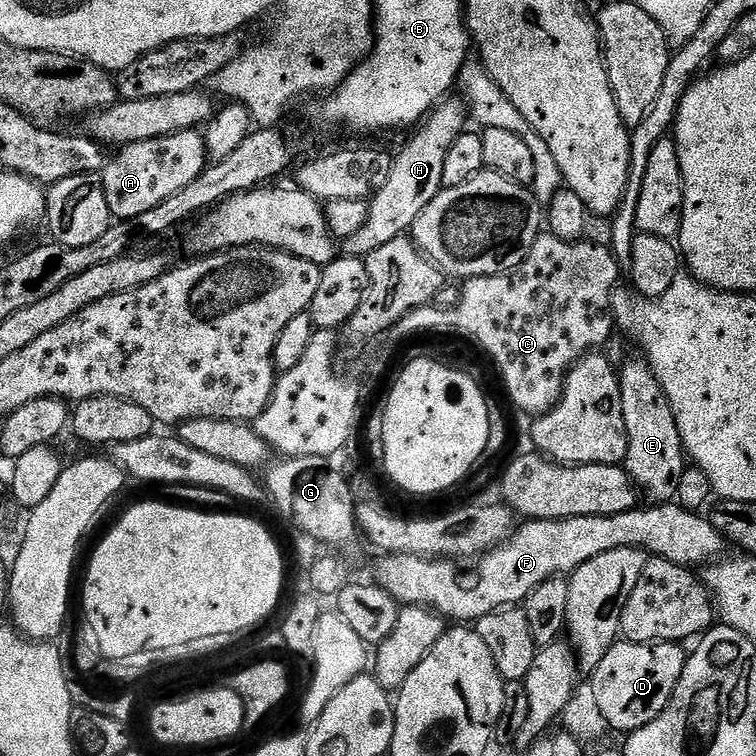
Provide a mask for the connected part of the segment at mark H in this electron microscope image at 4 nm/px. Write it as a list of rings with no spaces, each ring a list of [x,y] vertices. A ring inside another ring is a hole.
[[[456,94],[441,100],[428,113],[423,123],[413,131],[417,132],[401,146],[400,153],[397,151],[393,155],[390,178],[386,178],[386,186],[382,186],[382,190],[378,190],[378,194],[372,197],[368,205],[368,217],[366,222],[362,222],[362,230],[350,234],[350,238],[343,241],[342,248],[347,255],[367,258],[370,254],[374,254],[374,250],[378,250],[378,246],[386,246],[386,242],[394,242],[394,238],[403,236],[412,229],[418,214],[422,214],[422,210],[426,210],[426,206],[430,206],[430,202],[434,202],[436,195],[444,188],[442,170],[446,166],[446,154],[450,150],[450,146],[454,146],[454,142],[458,142],[458,138],[466,130],[467,124],[464,123],[469,123],[469,120],[468,102]]]

